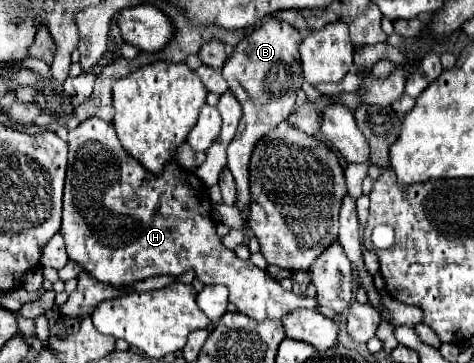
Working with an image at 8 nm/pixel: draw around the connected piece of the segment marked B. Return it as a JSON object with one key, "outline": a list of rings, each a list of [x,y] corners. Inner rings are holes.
{"outline":[[[266,18],[262,26],[258,26],[250,36],[242,38],[234,52],[228,56],[222,76],[230,86],[230,92],[242,106],[242,118],[228,146],[228,168],[236,180],[236,202],[234,206],[244,210],[250,206],[250,186],[248,186],[248,158],[252,154],[252,146],[260,140],[260,136],[268,134],[274,126],[284,122],[294,108],[296,94],[304,82],[300,52],[298,46],[302,42],[300,32],[280,18]]]}

